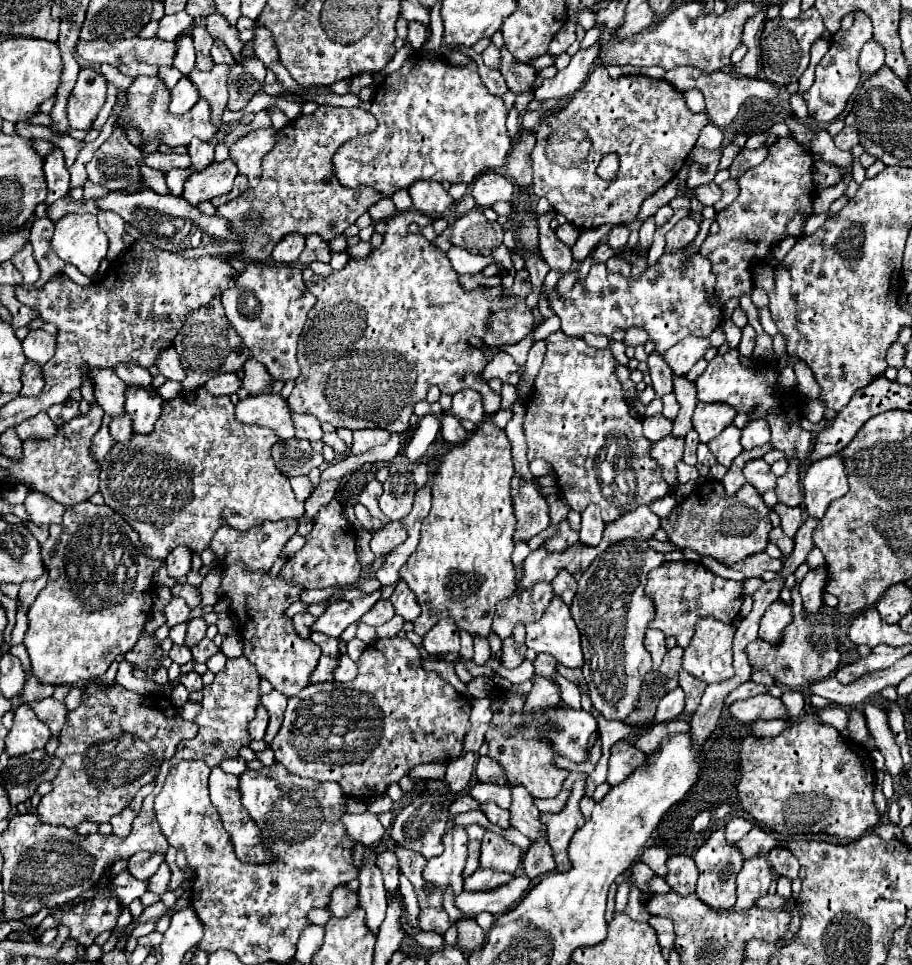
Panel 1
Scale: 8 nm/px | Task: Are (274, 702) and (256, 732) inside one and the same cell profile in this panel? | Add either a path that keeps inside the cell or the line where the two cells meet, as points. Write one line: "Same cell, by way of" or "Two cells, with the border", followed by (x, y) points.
Two cells, with the border (260, 703), (263, 704), (263, 706), (265, 706), (269, 715), (267, 731), (266, 734), (263, 736), (262, 740)

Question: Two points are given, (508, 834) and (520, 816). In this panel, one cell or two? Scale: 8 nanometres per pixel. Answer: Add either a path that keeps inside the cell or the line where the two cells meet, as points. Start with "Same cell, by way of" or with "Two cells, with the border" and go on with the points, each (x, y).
Two cells, with the border (510, 825), (513, 828), (515, 828), (515, 830), (519, 830), (521, 834), (527, 836), (527, 838), (531, 840), (531, 843)

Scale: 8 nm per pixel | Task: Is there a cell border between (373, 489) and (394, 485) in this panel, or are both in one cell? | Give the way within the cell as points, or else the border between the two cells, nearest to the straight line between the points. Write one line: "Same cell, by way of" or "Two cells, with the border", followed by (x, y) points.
Two cells, with the border (382, 483), (384, 492), (383, 495), (379, 498), (378, 503), (380, 509), (383, 511), (383, 514), (385, 514), (386, 517), (389, 517), (390, 521)

